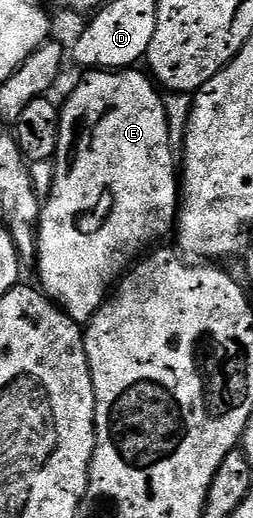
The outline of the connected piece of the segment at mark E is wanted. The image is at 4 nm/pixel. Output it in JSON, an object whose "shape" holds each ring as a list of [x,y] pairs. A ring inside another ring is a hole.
{"shape":[[[94,69],[79,78],[75,91],[67,97],[60,107],[62,120],[60,121],[58,153],[54,163],[50,191],[42,203],[42,215],[38,218],[38,229],[36,232],[36,240],[38,239],[38,275],[42,278],[42,283],[40,282],[41,290],[66,312],[69,319],[74,320],[79,325],[89,324],[96,312],[106,302],[112,288],[121,280],[127,268],[143,252],[153,248],[155,244],[162,241],[157,241],[157,239],[162,239],[169,231],[171,234],[175,230],[178,218],[178,204],[180,202],[180,183],[176,178],[176,151],[173,151],[175,148],[170,140],[169,123],[163,98],[161,96],[158,97],[158,92],[160,91],[156,86],[155,80],[149,74],[144,73],[144,75],[141,75],[138,69],[123,69],[121,71]]]}

